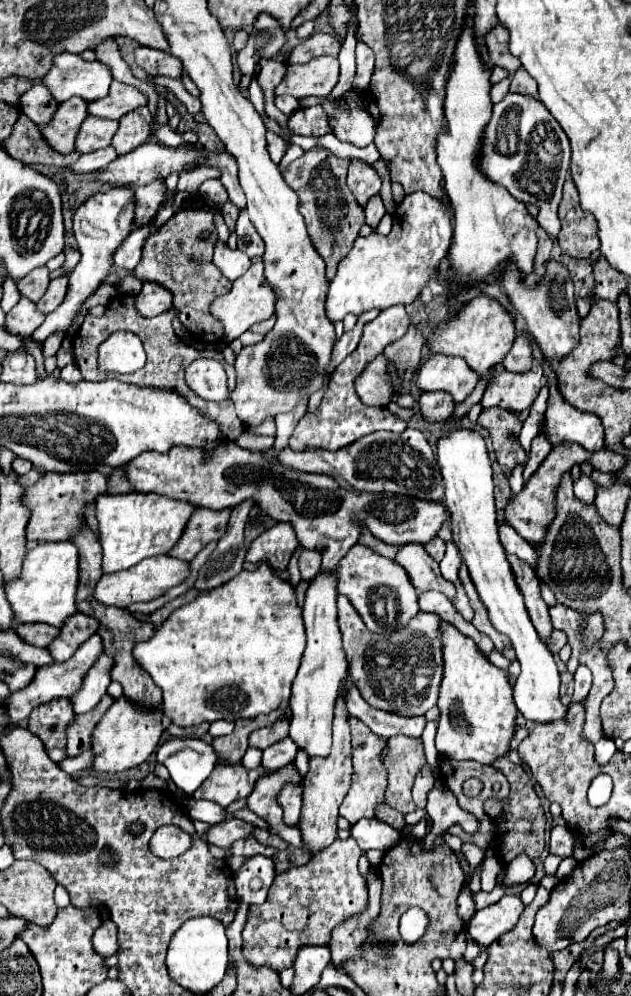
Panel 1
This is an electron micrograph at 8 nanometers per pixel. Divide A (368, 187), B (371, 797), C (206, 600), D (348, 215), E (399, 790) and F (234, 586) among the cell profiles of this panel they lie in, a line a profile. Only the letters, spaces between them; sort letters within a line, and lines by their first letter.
A
B
C F
D
E

